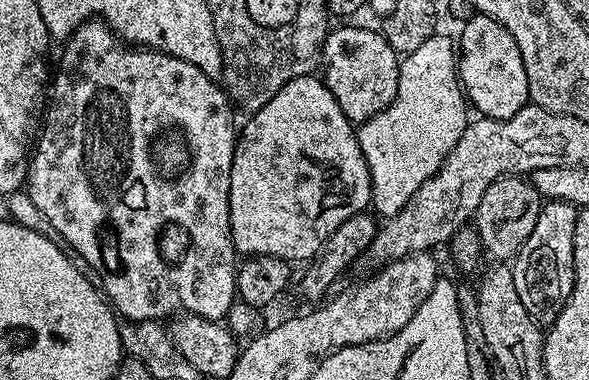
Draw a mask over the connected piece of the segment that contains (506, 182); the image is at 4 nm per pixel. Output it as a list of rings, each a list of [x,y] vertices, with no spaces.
[[[502,175],[489,189],[485,189],[485,197],[481,197],[481,205],[477,205],[473,216],[473,227],[479,232],[482,250],[492,260],[507,261],[519,254],[519,250],[529,241],[529,233],[533,233],[533,225],[537,225],[537,217],[544,205],[544,198],[539,195],[530,178],[517,175]]]

